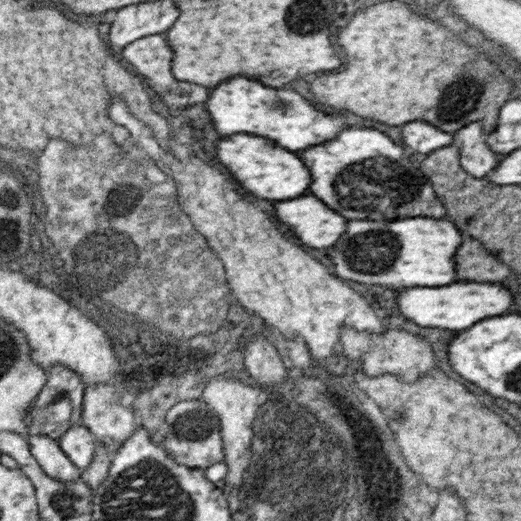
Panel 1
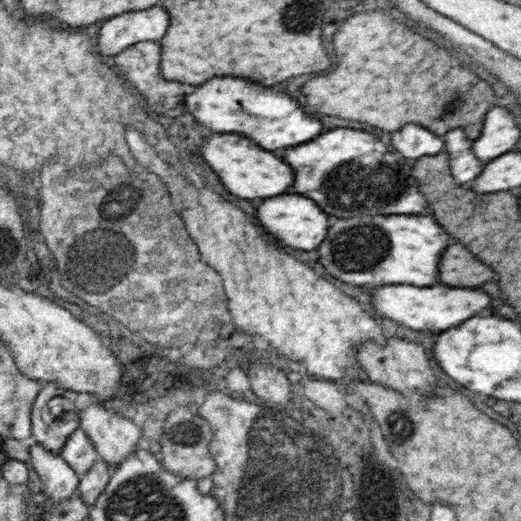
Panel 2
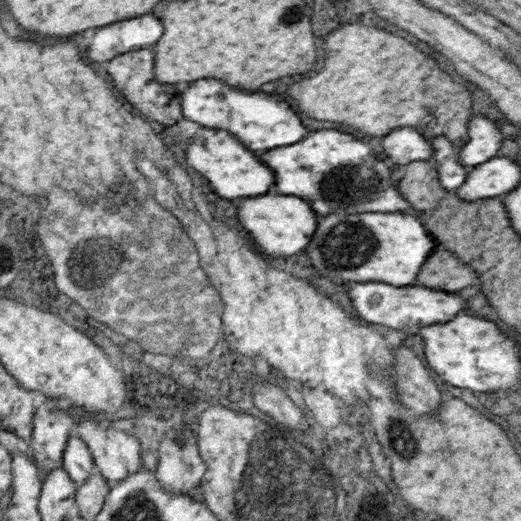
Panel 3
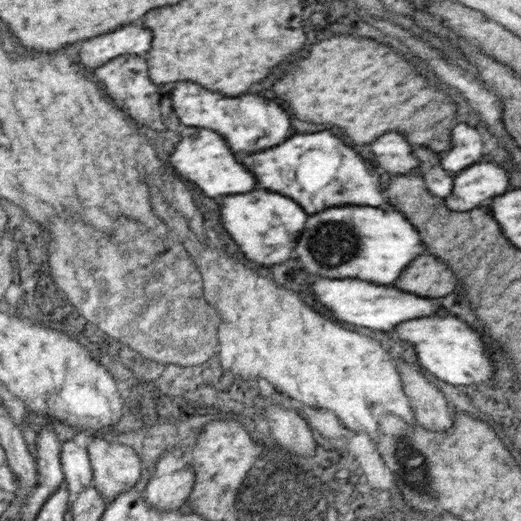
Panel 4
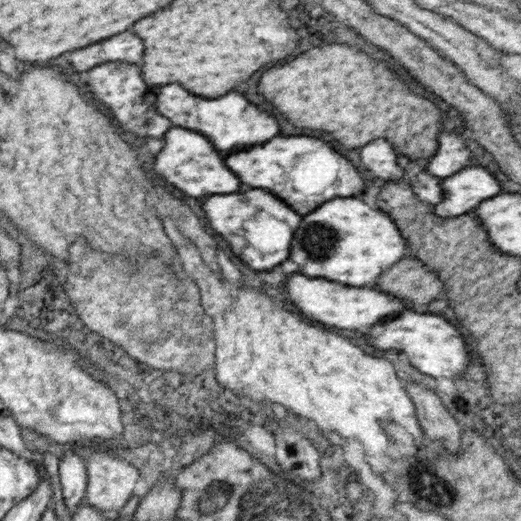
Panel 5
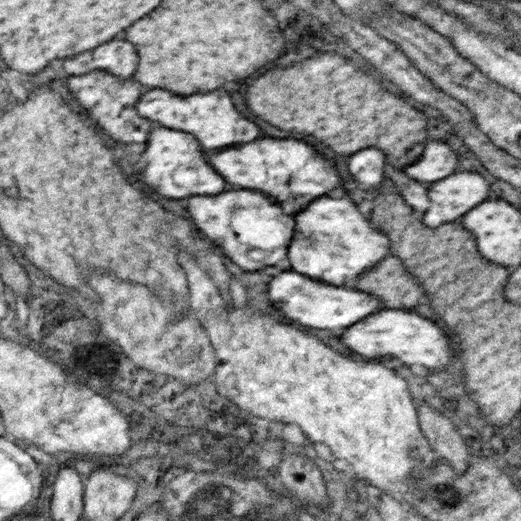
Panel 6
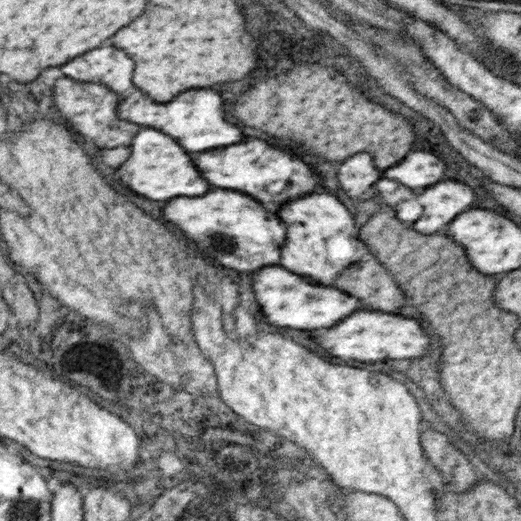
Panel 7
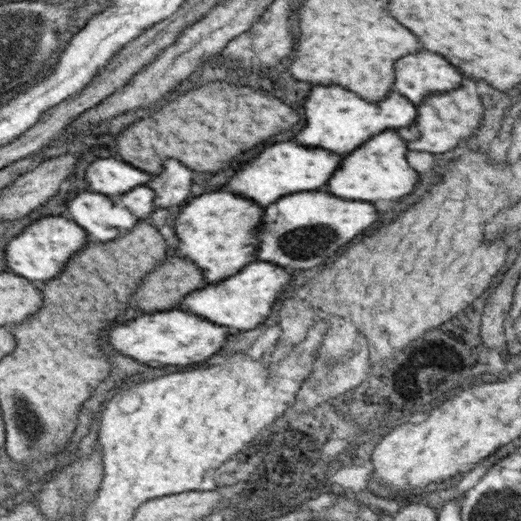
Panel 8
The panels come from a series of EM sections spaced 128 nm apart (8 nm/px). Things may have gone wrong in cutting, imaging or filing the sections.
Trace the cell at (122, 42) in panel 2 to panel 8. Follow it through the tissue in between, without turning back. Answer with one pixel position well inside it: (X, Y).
(417, 74)

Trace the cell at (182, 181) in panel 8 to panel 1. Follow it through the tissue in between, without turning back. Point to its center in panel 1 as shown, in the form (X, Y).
(425, 139)

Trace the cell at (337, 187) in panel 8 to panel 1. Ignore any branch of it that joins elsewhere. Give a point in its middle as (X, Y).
(271, 173)

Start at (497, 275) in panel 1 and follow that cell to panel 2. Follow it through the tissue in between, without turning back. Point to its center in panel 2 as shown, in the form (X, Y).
(459, 267)

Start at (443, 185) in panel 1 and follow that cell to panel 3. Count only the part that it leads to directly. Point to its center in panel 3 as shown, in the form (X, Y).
(516, 276)

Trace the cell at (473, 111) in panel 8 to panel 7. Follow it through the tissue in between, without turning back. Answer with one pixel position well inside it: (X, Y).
(91, 109)

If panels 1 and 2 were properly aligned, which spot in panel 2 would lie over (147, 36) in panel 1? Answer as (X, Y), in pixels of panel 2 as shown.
(147, 36)

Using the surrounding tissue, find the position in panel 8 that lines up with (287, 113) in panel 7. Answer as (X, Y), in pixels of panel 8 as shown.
(233, 113)

